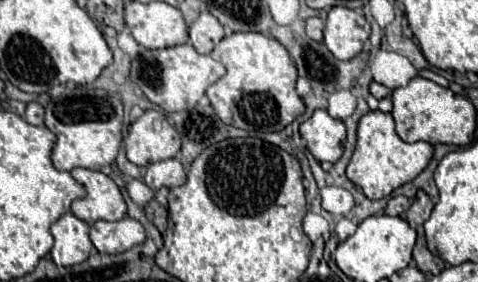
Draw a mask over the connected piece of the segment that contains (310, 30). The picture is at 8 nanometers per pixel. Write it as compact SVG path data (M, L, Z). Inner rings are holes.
M310 17L306 19L306 33L314 41L322 41L322 31L324 31L324 21L320 17Z

